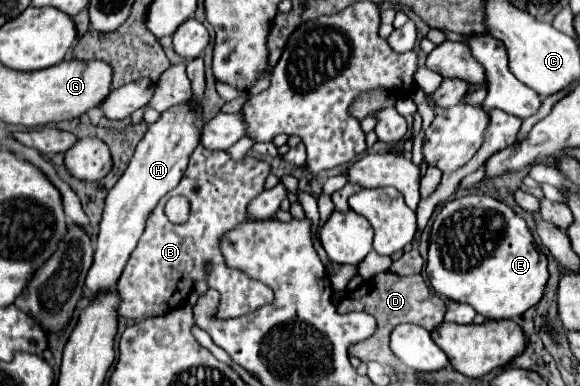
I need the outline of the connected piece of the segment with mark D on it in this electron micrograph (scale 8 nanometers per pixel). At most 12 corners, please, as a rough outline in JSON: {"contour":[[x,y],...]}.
{"contour":[[380,272],[350,290],[338,312],[366,312],[376,332],[348,352],[396,368],[390,332],[434,330],[444,300],[420,274]]}

